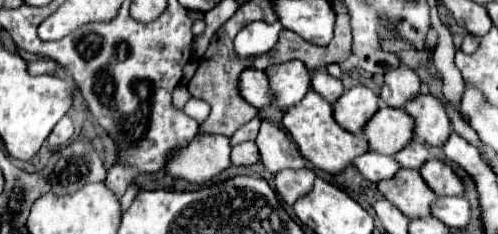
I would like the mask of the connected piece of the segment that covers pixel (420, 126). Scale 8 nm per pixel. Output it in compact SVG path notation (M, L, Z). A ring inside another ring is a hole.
M418 94L404 106L404 110L416 120L416 138L424 138L430 146L442 146L448 140L452 126L444 112L444 102L438 96Z

